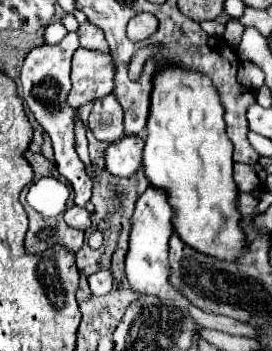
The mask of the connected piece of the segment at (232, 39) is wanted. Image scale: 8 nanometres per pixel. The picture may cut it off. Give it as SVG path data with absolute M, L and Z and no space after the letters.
M230 19L228 23L226 23L226 31L224 31L224 39L226 39L226 43L230 45L230 47L238 47L240 45L240 39L242 39L242 33L244 33L244 25L240 23L240 21L234 21L234 19Z

